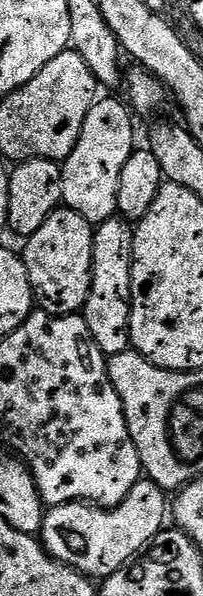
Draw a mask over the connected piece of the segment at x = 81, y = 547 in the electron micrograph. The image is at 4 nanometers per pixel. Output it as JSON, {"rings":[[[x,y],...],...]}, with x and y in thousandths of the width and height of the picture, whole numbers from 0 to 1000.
{"rings":[[[704,802],[640,824],[631,836],[562,852],[488,852],[419,842],[232,851],[197,904],[256,936],[433,968],[517,970],[626,951],[734,906],[773,908],[813,872],[828,872],[823,827]]]}

